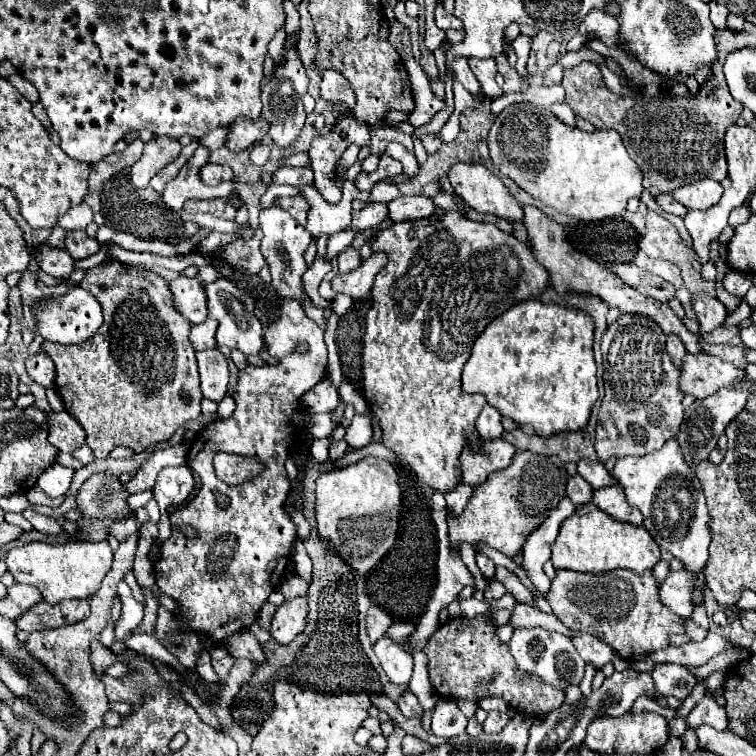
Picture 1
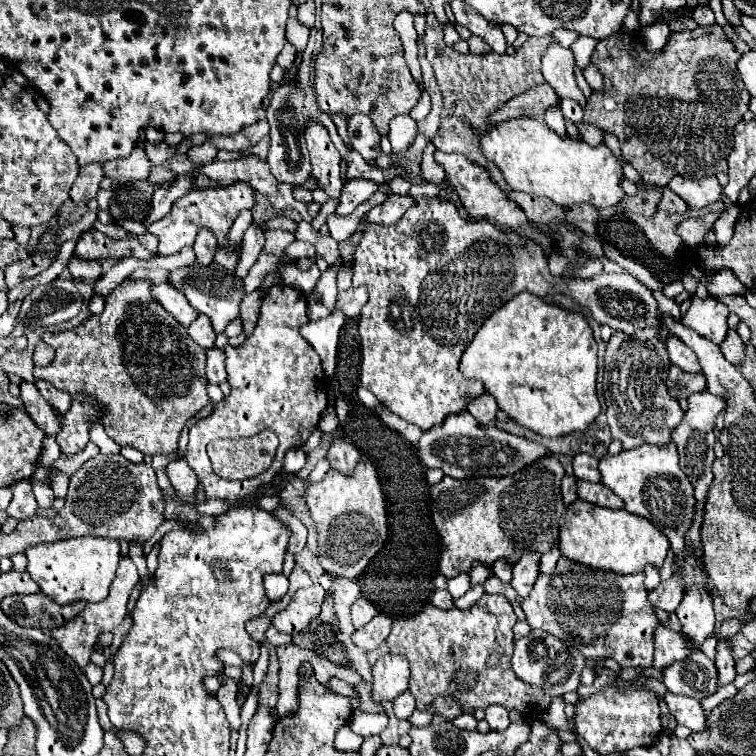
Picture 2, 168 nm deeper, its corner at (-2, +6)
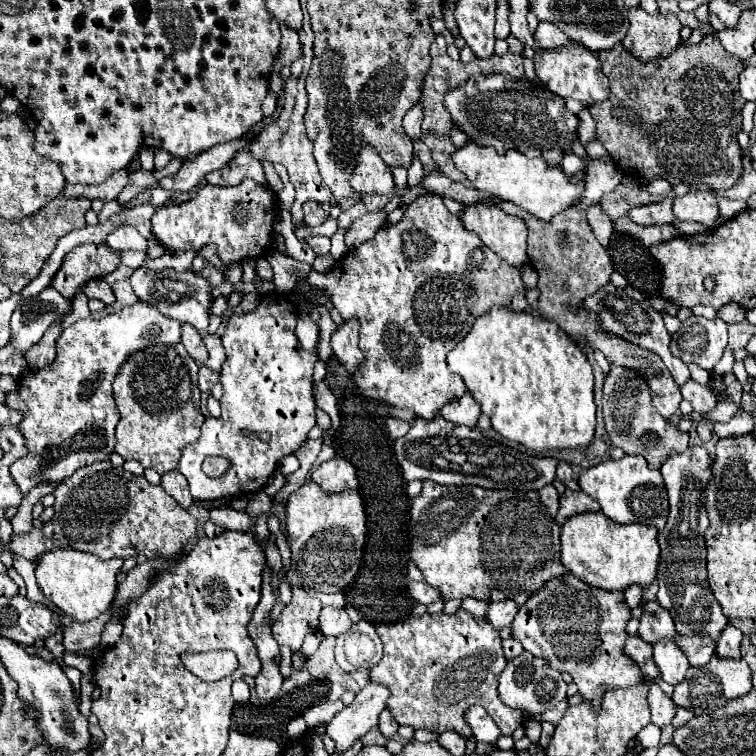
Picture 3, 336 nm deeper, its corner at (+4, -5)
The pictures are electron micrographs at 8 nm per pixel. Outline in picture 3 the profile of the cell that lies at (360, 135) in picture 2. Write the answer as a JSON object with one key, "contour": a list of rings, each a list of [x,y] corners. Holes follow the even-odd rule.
{"contour":[[[362,144],[356,152],[356,166],[350,176],[350,184],[356,192],[362,194],[388,194],[392,190],[392,174],[388,172],[388,166],[384,160],[380,160],[380,154],[374,148],[368,148],[368,144]]]}

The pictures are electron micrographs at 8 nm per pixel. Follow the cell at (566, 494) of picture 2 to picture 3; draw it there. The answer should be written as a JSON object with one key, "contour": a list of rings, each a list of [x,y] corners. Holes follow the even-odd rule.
{"contour":[[[552,484],[544,486],[544,488],[540,490],[540,498],[542,498],[542,502],[546,504],[550,516],[556,516],[556,514],[558,514],[558,508],[560,508],[560,496],[558,496],[556,488],[554,488]]]}

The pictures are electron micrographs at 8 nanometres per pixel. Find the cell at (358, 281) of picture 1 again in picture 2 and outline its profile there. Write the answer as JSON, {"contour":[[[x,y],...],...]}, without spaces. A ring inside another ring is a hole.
{"contour":[[[350,287],[348,291],[342,291],[342,293],[338,293],[338,303],[336,303],[336,307],[344,313],[344,317],[346,319],[352,319],[352,321],[356,321],[358,317],[360,317],[360,309],[362,309],[362,305],[368,301],[368,293],[366,293],[366,289],[362,289],[362,287]]]}

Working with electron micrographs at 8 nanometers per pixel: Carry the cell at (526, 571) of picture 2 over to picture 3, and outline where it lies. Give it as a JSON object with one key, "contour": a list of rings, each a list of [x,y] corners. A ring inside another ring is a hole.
{"contour":[[[504,598],[504,600],[500,600],[500,602],[492,602],[492,604],[490,604],[486,618],[488,618],[488,622],[490,622],[494,628],[500,630],[500,628],[512,624],[516,612],[518,612],[516,602],[514,602],[512,598]]]}

